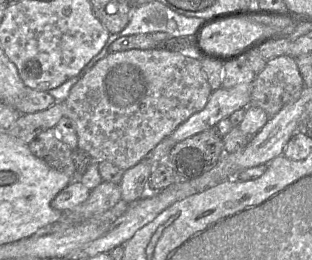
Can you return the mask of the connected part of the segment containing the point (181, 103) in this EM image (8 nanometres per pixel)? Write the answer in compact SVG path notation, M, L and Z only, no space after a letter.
M162 49L150 50L128 50L122 52L111 52L103 59L99 60L84 77L82 77L70 90L67 99L64 102L64 116L67 116L75 123L78 149L87 152L96 162L109 161L121 168L127 170L145 159L148 153L156 147L163 139L170 137L171 134L192 115L200 112L206 106L212 89L204 75L201 62L192 53L170 52Z

